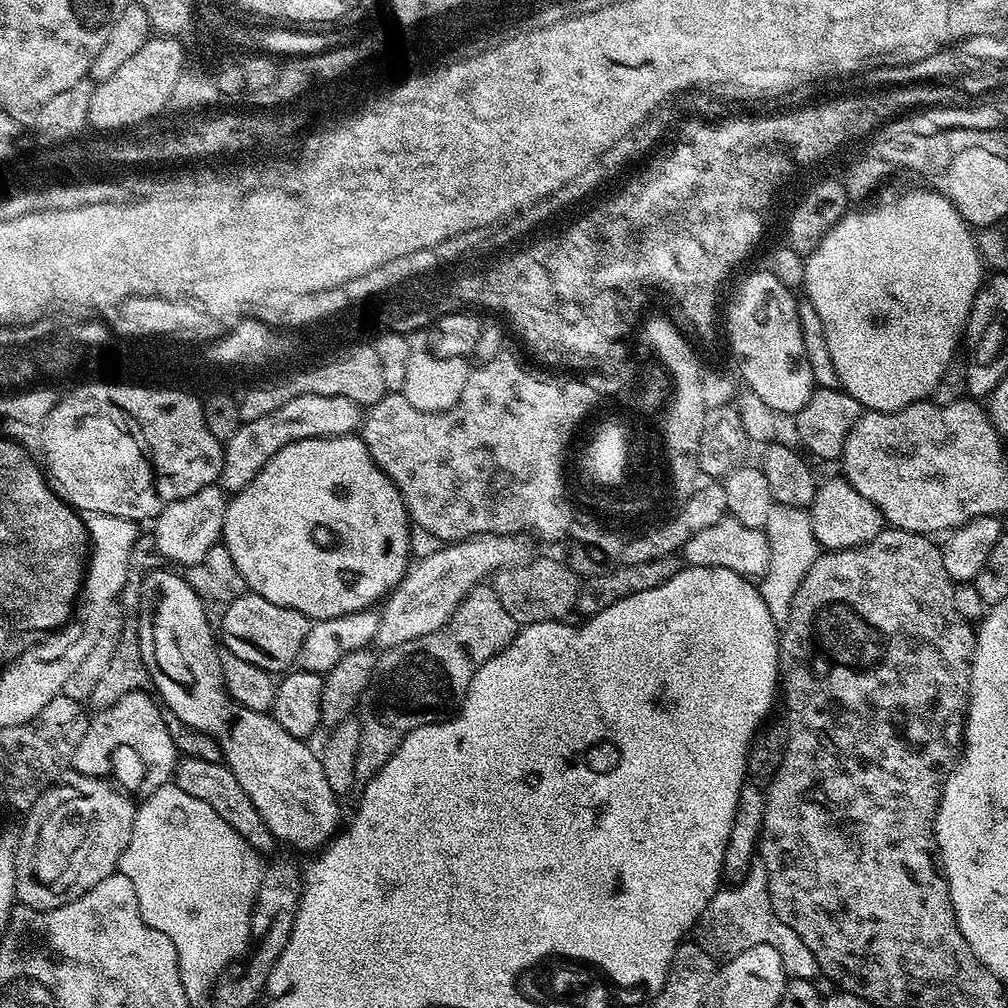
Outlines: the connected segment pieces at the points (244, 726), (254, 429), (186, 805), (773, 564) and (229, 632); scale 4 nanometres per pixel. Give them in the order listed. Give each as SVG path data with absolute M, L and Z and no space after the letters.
M161 566L143 573L144 581L138 592L140 621L134 624L142 662L148 671L151 687L156 687L155 695L169 713L172 711L181 720L179 723L183 727L201 736L209 736L216 742L223 763L228 765L234 778L238 778L242 790L246 790L250 802L254 802L254 810L262 814L266 826L281 845L293 844L300 852L319 853L341 831L342 819L341 801L336 792L330 790L330 782L326 782L326 773L322 771L317 749L312 749L308 740L299 740L294 738L294 734L286 734L286 730L282 730L282 726L278 726L276 719L269 713L243 708L232 699L222 674L213 621L208 619L198 594L184 581L183 575L179 571L167 572L166 569Z
M306 394L292 396L278 410L270 410L262 418L245 420L238 430L226 441L223 441L224 461L220 471L219 485L225 493L241 492L248 483L286 446L299 440L309 440L319 436L350 436L361 427L361 405L350 402L350 398Z
M174 782L162 785L139 801L132 823L130 842L124 848L118 871L134 882L142 918L151 928L162 930L178 950L178 970L189 1005L209 999L216 979L229 964L239 961L252 936L252 907L258 894L262 871L261 853L226 826L206 802L190 798Z
M773 503L764 531L770 546L771 560L768 563L767 573L761 577L758 587L763 601L770 608L771 617L778 626L783 626L789 620L790 606L801 586L802 578L817 560L820 547L814 538L812 517L807 509Z
M248 590L230 602L224 611L223 618L218 621L218 640L227 651L242 658L242 662L250 662L250 666L258 666L264 672L284 674L296 664L298 650L302 650L302 642L306 642L309 627L310 621L306 614L278 606Z

